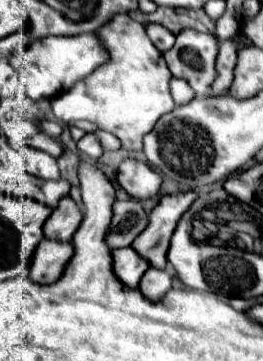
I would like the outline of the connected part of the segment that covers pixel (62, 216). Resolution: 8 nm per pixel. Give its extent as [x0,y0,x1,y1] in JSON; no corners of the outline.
[43,196,81,242]

